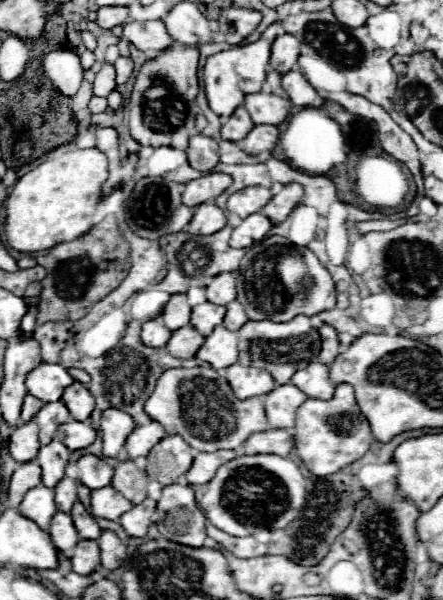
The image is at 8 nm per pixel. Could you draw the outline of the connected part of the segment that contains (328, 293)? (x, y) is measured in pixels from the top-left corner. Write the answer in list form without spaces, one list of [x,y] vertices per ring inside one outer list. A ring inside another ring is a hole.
[[[269,236],[263,242],[251,246],[247,250],[247,254],[241,260],[241,280],[237,284],[237,300],[243,304],[247,318],[249,320],[273,320],[273,322],[289,322],[299,314],[305,316],[313,316],[319,314],[323,310],[333,310],[335,308],[335,284],[331,280],[331,274],[327,272],[327,268],[317,260],[317,256],[307,250],[307,248],[297,248],[295,254],[291,254],[291,248],[295,250],[295,246],[291,246],[291,242],[283,236]]]

